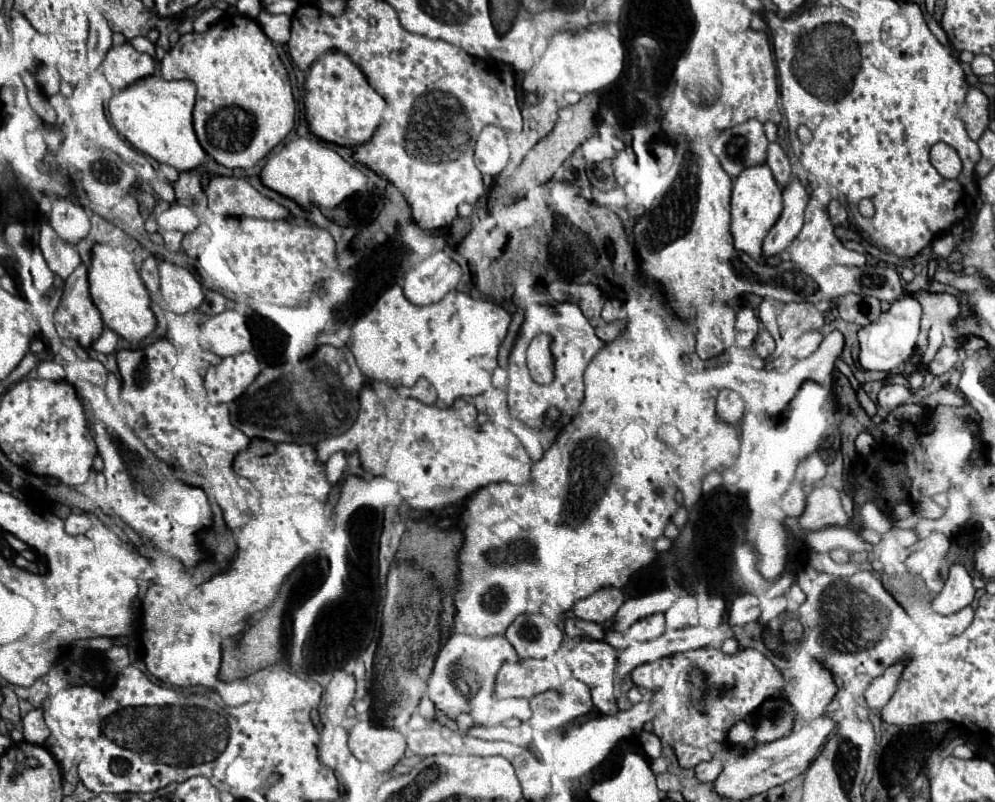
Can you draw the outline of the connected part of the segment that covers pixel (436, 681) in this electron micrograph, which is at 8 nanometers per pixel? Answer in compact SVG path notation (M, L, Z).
M453 633L435 659L433 673L427 681L427 697L433 701L437 711L441 711L447 719L457 721L459 715L471 711L471 697L475 697L485 685L487 689L495 689L497 673L507 661L517 661L517 655L513 653L513 647L509 645L509 641L505 641L503 635L481 639Z

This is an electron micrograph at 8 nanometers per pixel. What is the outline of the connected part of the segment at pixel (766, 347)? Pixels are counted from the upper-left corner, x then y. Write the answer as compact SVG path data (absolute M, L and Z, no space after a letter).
M767 329L759 331L753 349L755 349L761 357L769 357L769 355L775 351L775 339L773 339L773 335L771 335Z

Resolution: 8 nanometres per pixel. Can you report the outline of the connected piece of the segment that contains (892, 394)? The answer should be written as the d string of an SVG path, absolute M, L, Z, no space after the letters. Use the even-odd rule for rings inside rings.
M883 383L883 387L879 389L879 395L877 395L877 403L881 407L899 407L899 405L907 403L909 397L911 397L911 391L905 385Z

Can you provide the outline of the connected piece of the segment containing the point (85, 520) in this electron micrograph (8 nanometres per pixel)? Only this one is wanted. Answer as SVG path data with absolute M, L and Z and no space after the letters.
M73 513L65 519L65 531L69 535L79 535L79 533L87 533L87 529L91 527L91 519L87 513Z

